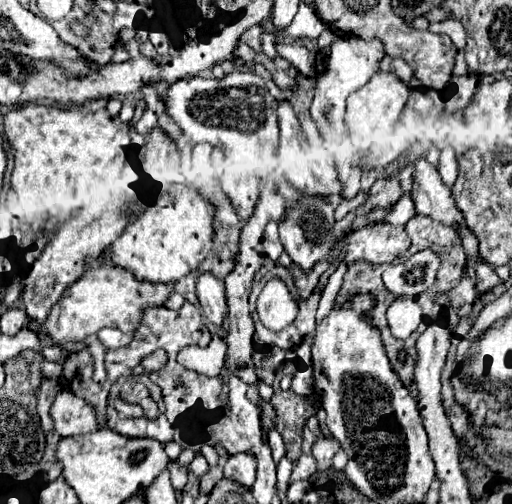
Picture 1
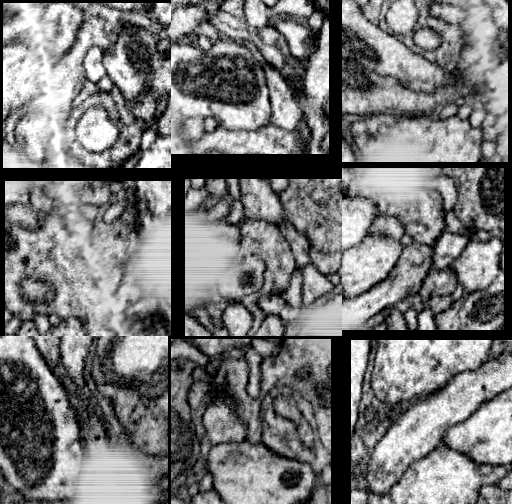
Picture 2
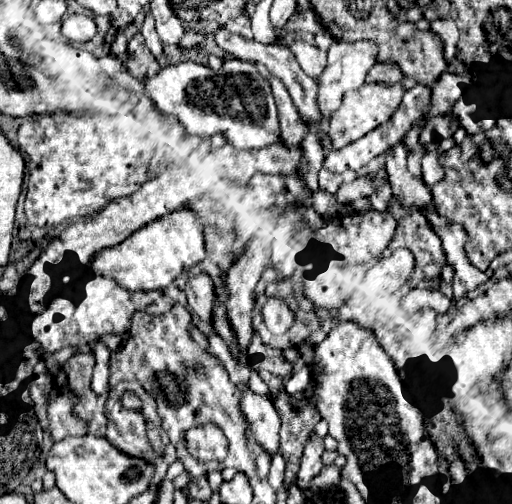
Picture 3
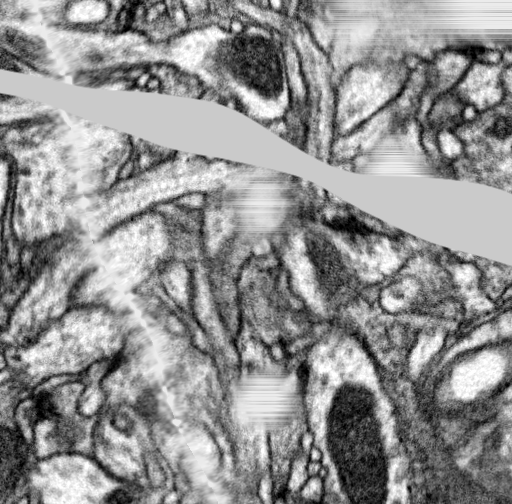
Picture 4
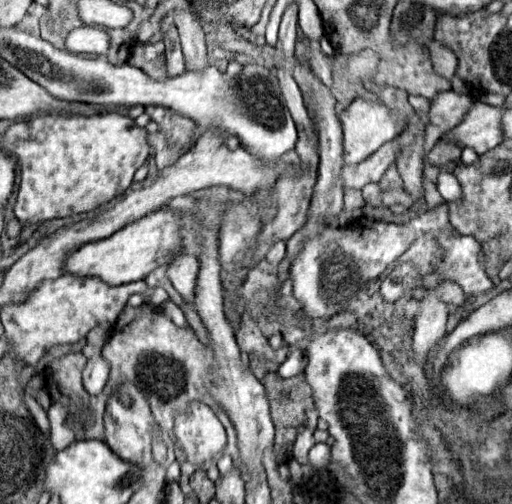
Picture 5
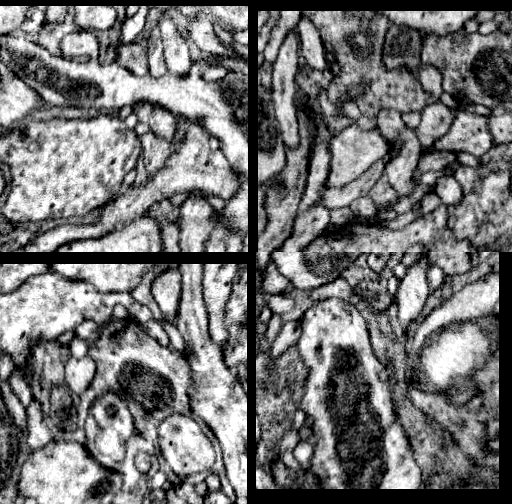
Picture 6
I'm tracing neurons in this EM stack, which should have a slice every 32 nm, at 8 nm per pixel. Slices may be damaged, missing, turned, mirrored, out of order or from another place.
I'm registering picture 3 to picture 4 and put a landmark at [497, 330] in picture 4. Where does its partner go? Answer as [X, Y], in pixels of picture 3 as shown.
[489, 305]

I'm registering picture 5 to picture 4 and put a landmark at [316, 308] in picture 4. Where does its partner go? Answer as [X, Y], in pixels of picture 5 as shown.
[317, 305]

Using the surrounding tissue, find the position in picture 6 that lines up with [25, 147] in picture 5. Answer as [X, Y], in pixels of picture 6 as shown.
[19, 155]

